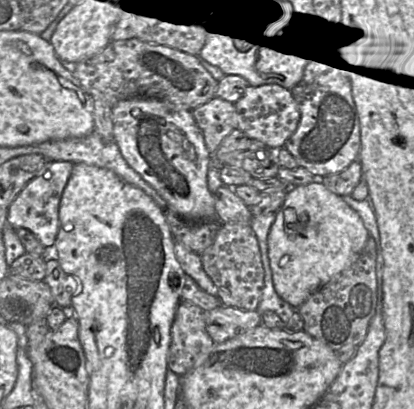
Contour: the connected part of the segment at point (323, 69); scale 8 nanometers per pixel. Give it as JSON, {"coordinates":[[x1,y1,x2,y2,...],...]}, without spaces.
{"coordinates":[[309,57,301,80,292,88,292,94,300,110,299,124,285,143,300,167,307,169,315,178,338,173,358,160,360,152,360,120,352,96,352,87,343,67,337,60,327,57]]}

